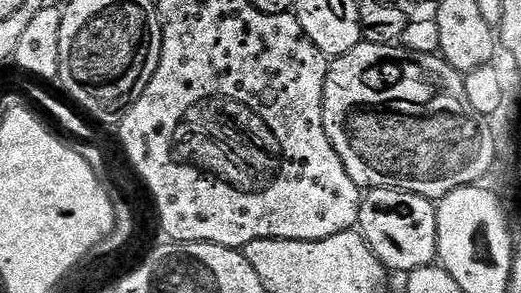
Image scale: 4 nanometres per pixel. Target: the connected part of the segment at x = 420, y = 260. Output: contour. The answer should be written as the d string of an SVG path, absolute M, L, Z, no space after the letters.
M369 189L360 202L358 232L384 264L385 270L407 275L437 260L438 219L436 205L422 195L401 189Z

